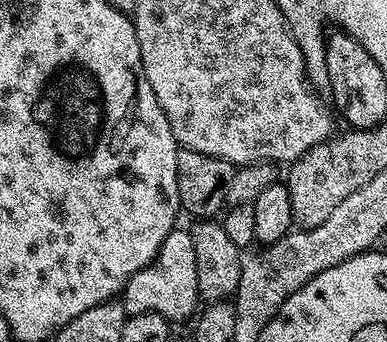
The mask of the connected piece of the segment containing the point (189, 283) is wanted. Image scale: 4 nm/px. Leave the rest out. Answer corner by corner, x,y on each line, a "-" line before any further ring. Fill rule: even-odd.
175,228
163,240
159,252
142,270
135,272
131,280
125,285
119,301
125,306
126,315
155,312
163,316
170,324
185,322
198,313
199,272
195,264
195,240
191,240
189,230

